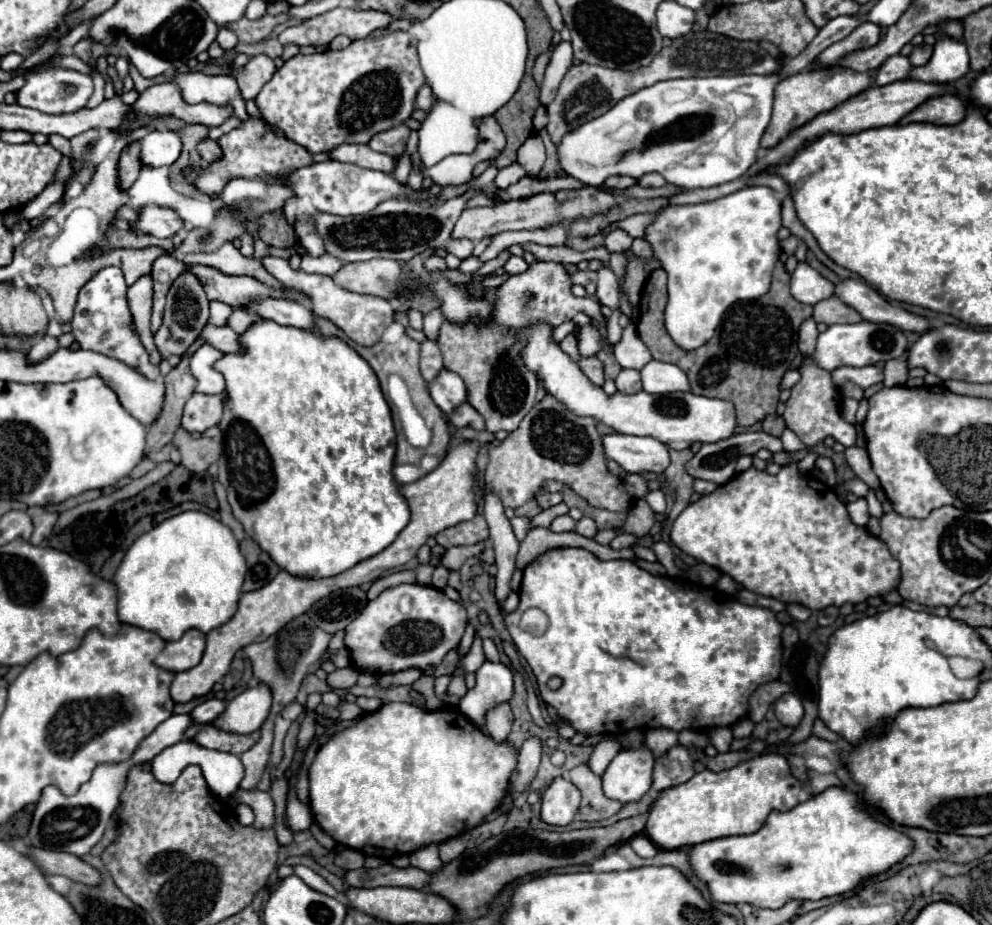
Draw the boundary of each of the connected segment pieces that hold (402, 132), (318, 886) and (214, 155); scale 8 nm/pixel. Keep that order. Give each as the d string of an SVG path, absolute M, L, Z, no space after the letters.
M402 124L398 128L390 128L386 132L380 132L380 134L372 136L372 140L368 142L368 146L374 152L396 156L396 154L402 154L402 150L406 146L406 140L408 140L408 134L410 134L410 130Z
M294 866L294 870L296 870L296 876L302 878L302 880L304 880L310 888L314 888L316 892L324 892L324 894L336 896L336 890L334 890L322 876L318 876L314 870L310 870L310 868L306 868L306 866Z
M206 138L204 142L200 142L198 152L202 154L202 158L204 158L208 164L212 164L212 162L216 162L216 160L222 158L222 150L220 150L220 146L218 146L216 142L212 142L210 138Z

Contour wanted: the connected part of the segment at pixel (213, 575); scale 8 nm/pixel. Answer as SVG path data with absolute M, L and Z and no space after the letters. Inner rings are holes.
M188 510L188 512L182 512L178 516L172 516L172 518L166 518L164 522L160 522L158 526L154 526L152 530L148 530L146 534L142 534L132 546L130 550L126 552L122 564L118 566L116 574L114 574L114 582L118 586L118 616L124 624L130 624L130 626L138 626L142 630L148 630L148 632L156 632L160 638L164 640L178 640L182 638L182 634L190 628L198 628L200 632L208 632L208 630L214 630L218 626L222 626L224 622L228 622L232 618L232 614L236 612L238 608L238 598L240 598L240 592L242 592L242 582L244 582L244 576L246 576L246 558L244 554L240 552L240 546L238 546L238 540L234 538L232 530L228 526L224 526L220 520L212 518L210 514L204 514L204 512L198 512L198 510Z

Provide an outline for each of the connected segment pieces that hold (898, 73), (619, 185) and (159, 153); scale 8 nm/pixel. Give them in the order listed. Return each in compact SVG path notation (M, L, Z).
M896 54L896 56L888 58L884 62L884 66L880 66L878 76L876 76L876 84L884 86L884 84L896 82L896 80L906 80L910 76L910 70L912 70L910 60L902 54Z
M620 176L620 178L608 178L608 182L604 182L604 188L616 188L616 190L624 190L634 186L636 180L628 178L628 176Z
M152 130L142 140L142 164L160 168L172 166L182 152L182 140L172 130Z

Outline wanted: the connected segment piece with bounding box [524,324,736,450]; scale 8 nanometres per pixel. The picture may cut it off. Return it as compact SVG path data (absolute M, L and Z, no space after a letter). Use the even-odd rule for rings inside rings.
M548 324L528 328L528 344L524 348L524 362L532 372L536 372L538 378L544 380L546 392L550 392L560 402L564 402L574 414L592 416L598 422L612 426L620 434L652 436L674 450L686 450L694 442L720 442L734 434L736 410L732 402L726 402L726 400L704 398L704 396L696 396L690 392L672 392L672 394L654 396L644 390L632 396L616 392L614 398L608 398L602 388L592 386L592 382L558 348L558 344L550 342L550 336L552 336L552 328Z

